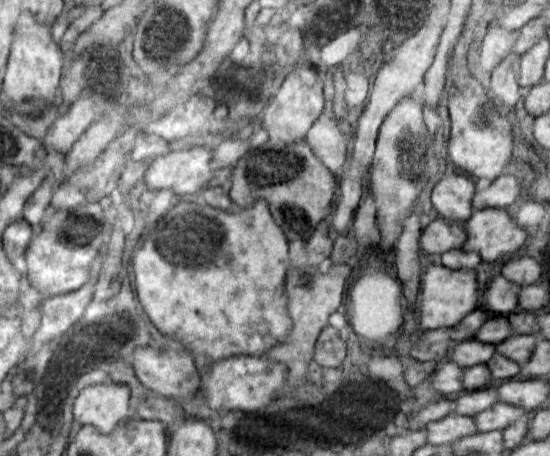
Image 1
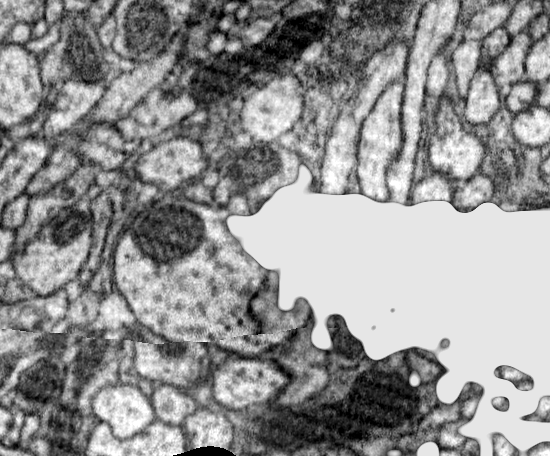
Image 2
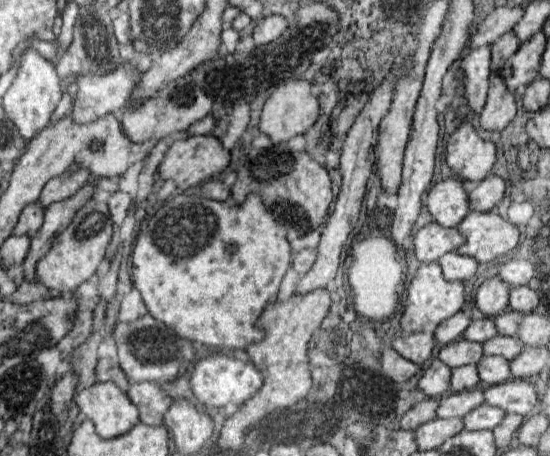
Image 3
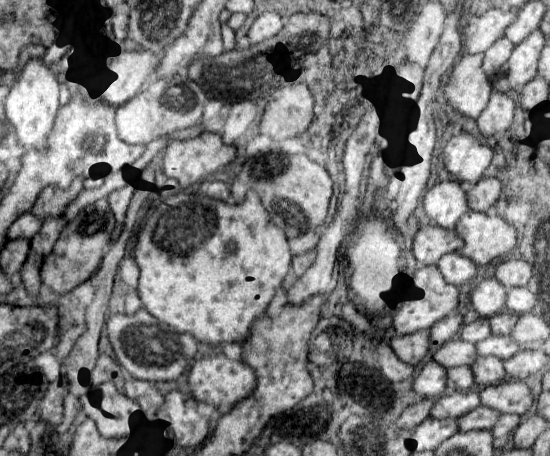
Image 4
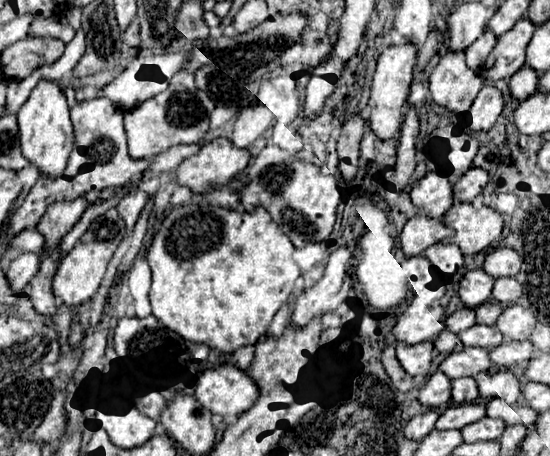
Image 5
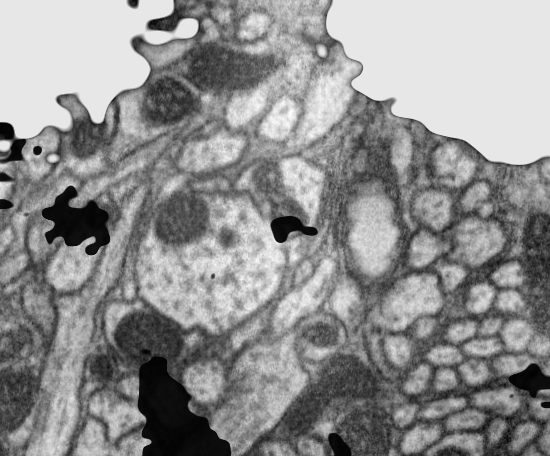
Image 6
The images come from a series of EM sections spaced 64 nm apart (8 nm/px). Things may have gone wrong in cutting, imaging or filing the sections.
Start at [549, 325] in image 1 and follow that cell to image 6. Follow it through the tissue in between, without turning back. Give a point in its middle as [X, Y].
[515, 333]

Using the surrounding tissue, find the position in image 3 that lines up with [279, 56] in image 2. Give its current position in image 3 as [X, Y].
[297, 56]

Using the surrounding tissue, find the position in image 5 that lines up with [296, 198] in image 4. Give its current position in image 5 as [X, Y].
[306, 209]

